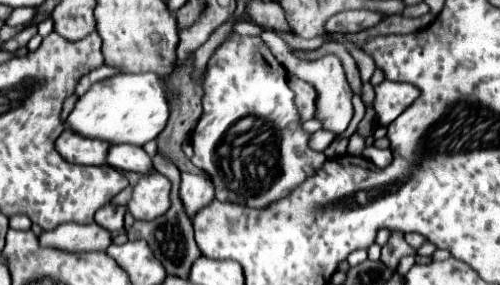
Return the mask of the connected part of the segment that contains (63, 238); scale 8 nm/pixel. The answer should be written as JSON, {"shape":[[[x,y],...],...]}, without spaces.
{"shape":[[[64,223],[40,235],[42,247],[56,247],[70,253],[106,251],[110,243],[112,243],[112,235],[104,227],[98,227],[96,223],[88,223],[88,225]]]}

